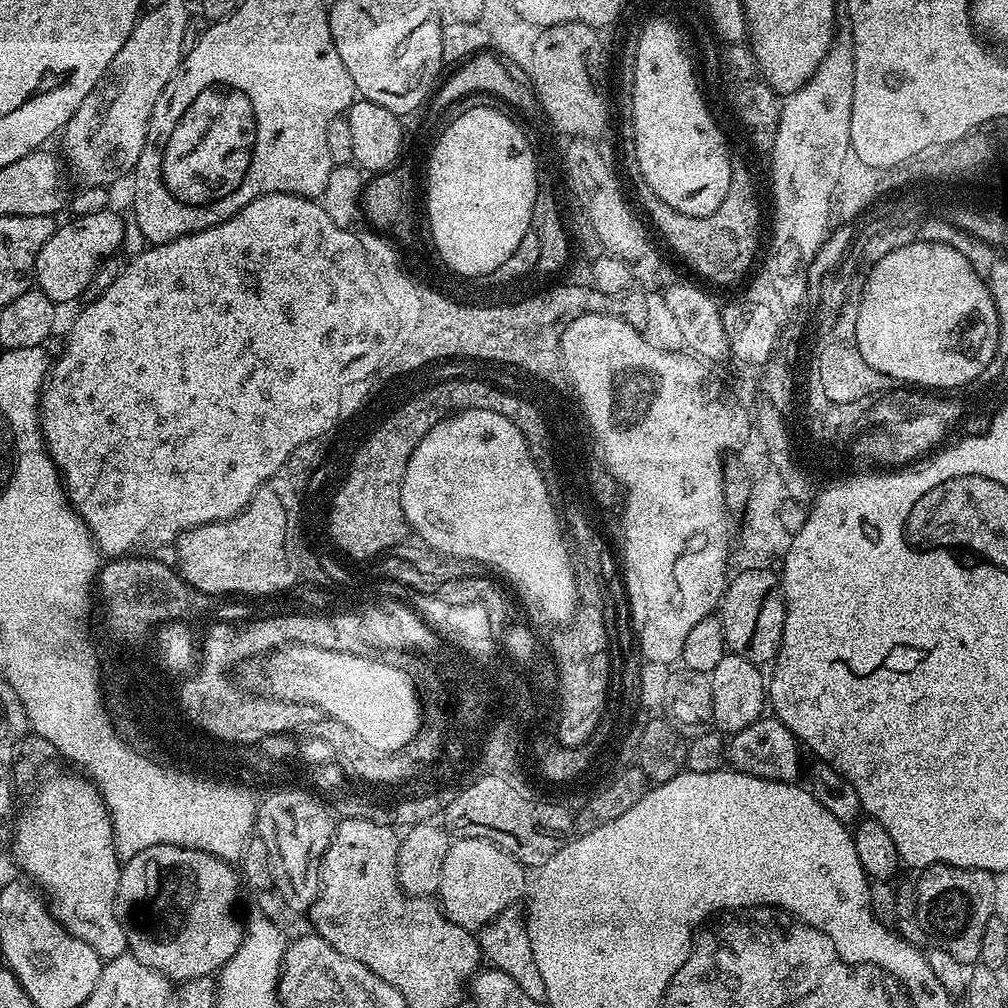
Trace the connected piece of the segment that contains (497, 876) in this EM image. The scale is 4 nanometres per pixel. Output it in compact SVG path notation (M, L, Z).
M456 838L442 862L438 903L450 922L469 930L489 924L502 910L513 907L524 892L525 865L489 840Z

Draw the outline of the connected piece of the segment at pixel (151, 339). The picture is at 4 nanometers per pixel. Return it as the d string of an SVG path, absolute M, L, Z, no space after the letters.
M275 192L269 196L260 196L254 202L250 202L241 212L234 214L226 222L218 226L210 226L201 232L186 234L182 238L174 238L165 244L153 244L145 247L145 252L137 254L133 260L129 259L124 268L114 278L114 282L94 302L84 304L81 312L77 314L76 321L72 324L72 329L68 332L68 341L64 344L64 349L60 352L60 357L55 357L50 371L46 377L46 387L40 394L40 429L44 435L44 445L48 448L48 453L52 455L52 460L60 469L60 475L64 482L64 487L68 494L68 502L76 509L84 524L91 532L93 540L96 541L97 548L105 557L115 558L123 557L131 553L131 548L140 548L143 544L168 544L171 545L185 530L190 528L201 528L204 524L213 524L219 520L229 520L234 516L236 509L236 466L232 466L232 454L230 450L238 450L238 418L250 420L258 424L258 440L260 440L260 450L298 450L302 442L319 440L327 437L335 429L336 419L338 418L337 399L339 397L340 382L342 376L346 374L348 366L360 356L358 352L358 338L360 342L364 340L364 334L368 330L386 330L382 324L392 324L392 312L388 312L388 304L384 304L384 296L380 296L380 288L376 288L376 280L372 280L372 272L368 272L369 264L364 264L364 259L370 256L369 249L366 247L363 239L355 236L352 228L339 228L330 222L330 217L326 210L315 199L306 196L291 196Z

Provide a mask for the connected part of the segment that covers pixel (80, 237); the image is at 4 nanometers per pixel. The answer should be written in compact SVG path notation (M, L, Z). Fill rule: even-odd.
M111 207L98 214L77 216L69 221L69 224L61 223L56 233L50 238L50 242L42 246L36 263L35 287L48 295L56 306L68 304L71 300L79 301L84 295L86 286L90 286L90 278L94 278L94 274L102 266L104 260L121 251L120 243L124 240L124 220Z

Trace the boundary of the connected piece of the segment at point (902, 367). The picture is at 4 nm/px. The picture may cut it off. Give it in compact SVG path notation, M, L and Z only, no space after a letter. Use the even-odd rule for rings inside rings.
M918 241L914 244L902 246L901 249L894 250L887 256L877 259L872 264L872 273L868 276L868 281L863 281L863 292L860 296L860 309L856 324L856 340L858 350L861 351L862 358L866 360L873 373L889 376L892 382L903 382L905 384L915 384L921 389L928 388L960 388L971 385L980 374L991 364L999 348L999 314L995 306L995 298L992 290L988 288L982 277L975 272L974 266L951 244L934 244L932 242Z

